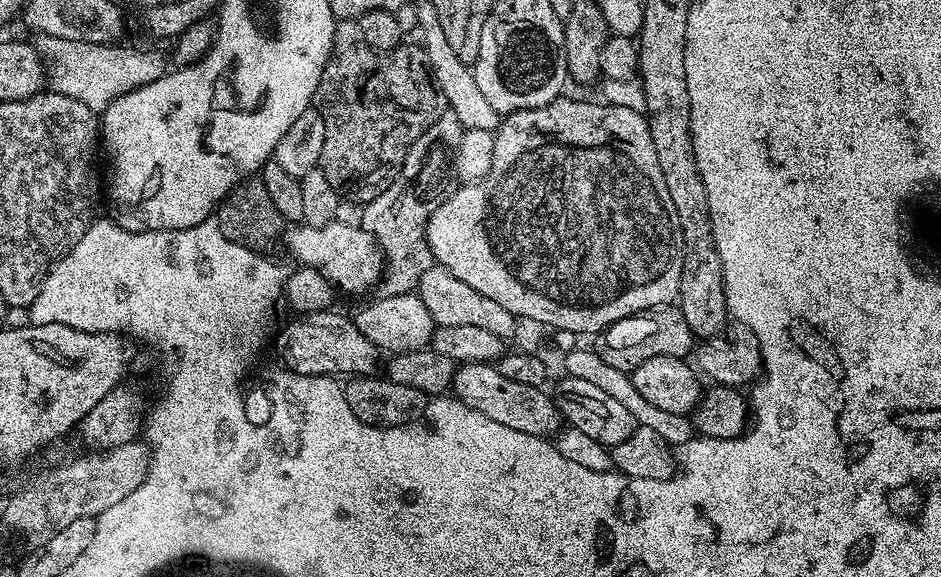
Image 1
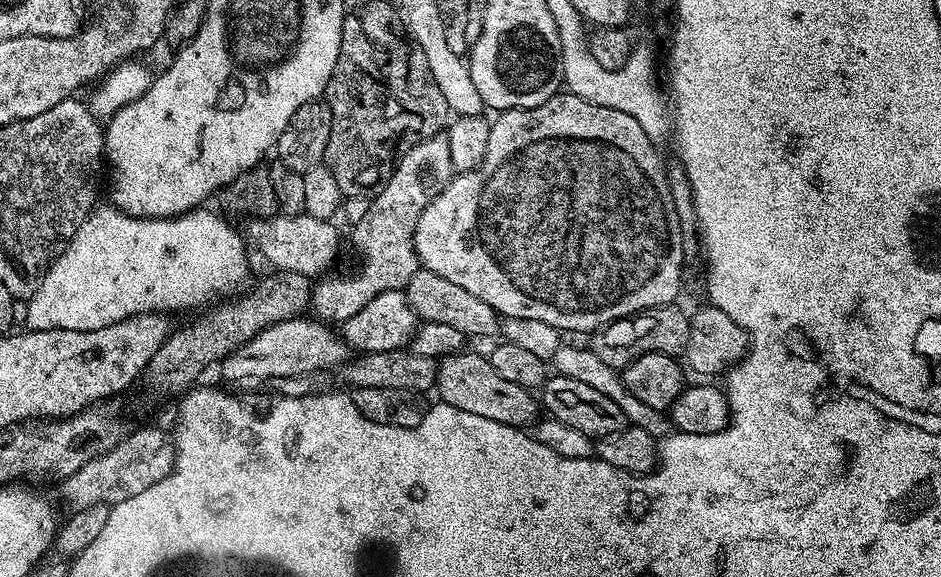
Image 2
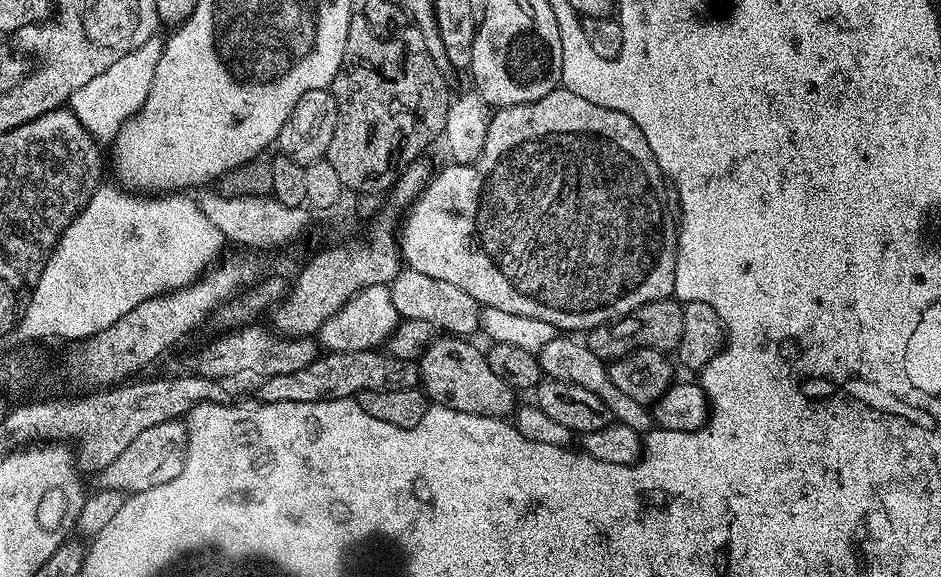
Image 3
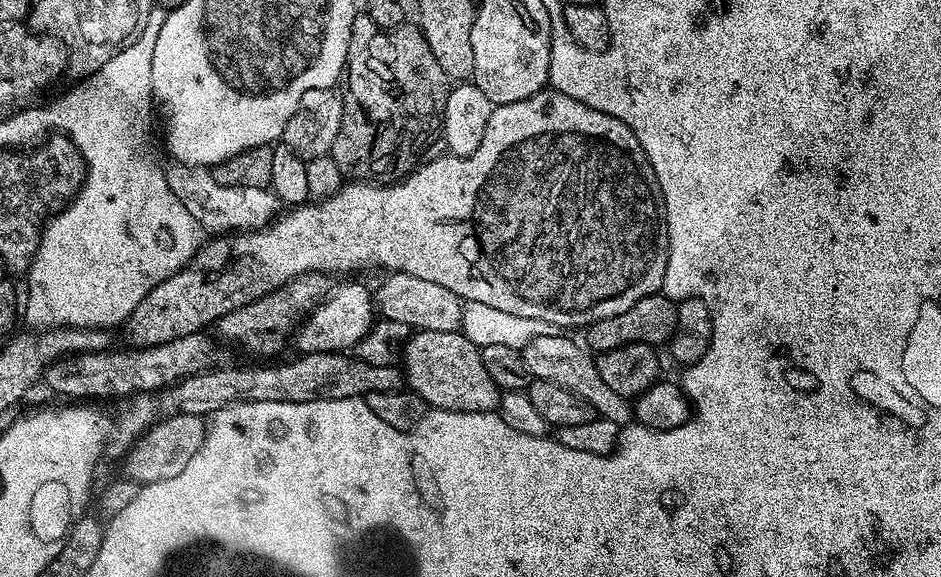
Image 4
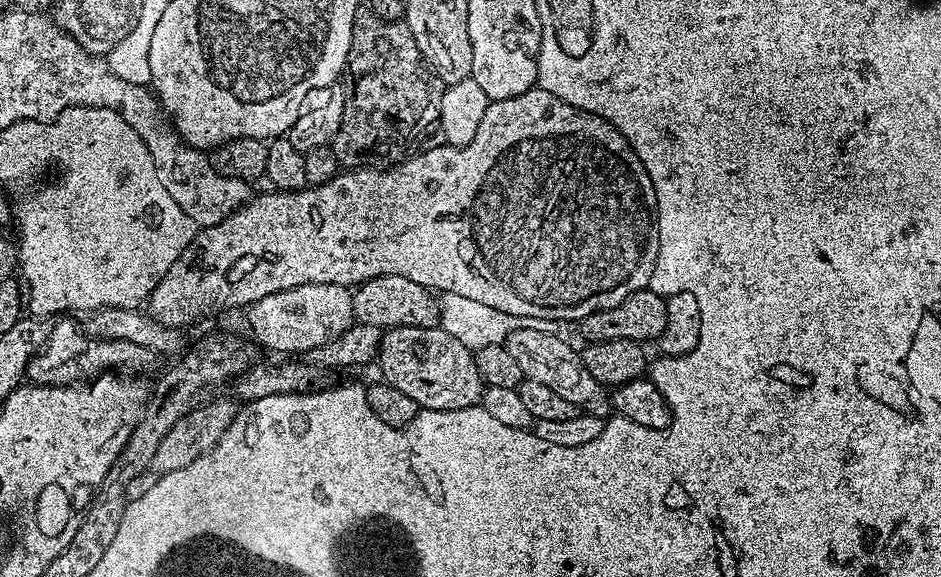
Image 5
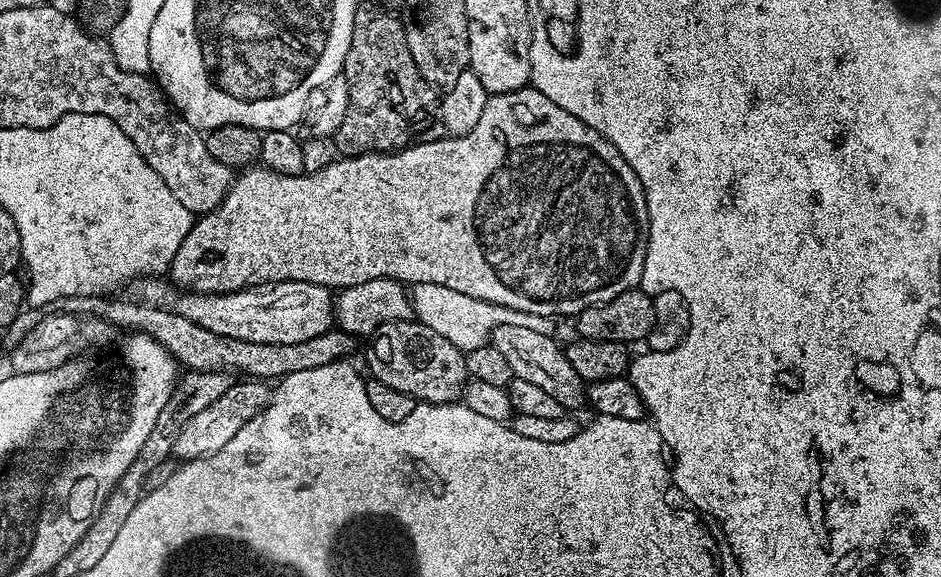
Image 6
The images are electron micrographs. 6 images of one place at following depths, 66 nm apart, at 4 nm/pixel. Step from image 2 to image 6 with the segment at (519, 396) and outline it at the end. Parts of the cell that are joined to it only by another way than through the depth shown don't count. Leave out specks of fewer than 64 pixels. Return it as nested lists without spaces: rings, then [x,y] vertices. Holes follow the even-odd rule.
[[[409,318],[380,324],[365,344],[368,345],[364,348],[364,360],[371,379],[394,386],[394,390],[402,390],[402,394],[410,394],[417,402],[426,404],[454,404],[463,397],[470,379],[464,352],[419,320]]]

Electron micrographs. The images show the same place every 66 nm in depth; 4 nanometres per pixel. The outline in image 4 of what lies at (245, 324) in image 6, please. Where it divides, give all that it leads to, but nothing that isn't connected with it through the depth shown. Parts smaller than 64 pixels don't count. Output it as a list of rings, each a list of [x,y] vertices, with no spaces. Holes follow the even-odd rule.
[[[340,284],[299,321],[294,332],[301,353],[344,352],[355,347],[357,342],[372,329],[374,323],[374,296],[364,284]]]

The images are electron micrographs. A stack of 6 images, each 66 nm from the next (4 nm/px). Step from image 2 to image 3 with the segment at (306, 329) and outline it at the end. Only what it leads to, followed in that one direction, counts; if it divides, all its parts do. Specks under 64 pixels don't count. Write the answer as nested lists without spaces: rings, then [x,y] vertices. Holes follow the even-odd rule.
[[[247,326],[217,335],[213,344],[206,345],[193,358],[191,371],[211,380],[220,376],[244,376],[247,372],[255,378],[263,378],[274,374],[294,374],[294,370],[302,370],[302,366],[310,366],[310,362],[316,360],[318,344],[315,339],[307,336],[281,336],[267,327],[254,327]]]

